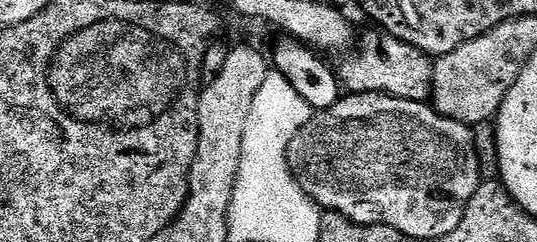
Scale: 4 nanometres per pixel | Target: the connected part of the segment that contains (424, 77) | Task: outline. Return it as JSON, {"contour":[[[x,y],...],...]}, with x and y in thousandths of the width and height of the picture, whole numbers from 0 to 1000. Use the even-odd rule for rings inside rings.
{"contour":[[[696,124],[696,136],[680,149],[663,231],[639,256],[637,281],[633,277],[633,331],[639,360],[661,393],[708,380],[752,401],[756,413],[791,417],[799,401],[804,298],[803,236],[736,149]]]}

